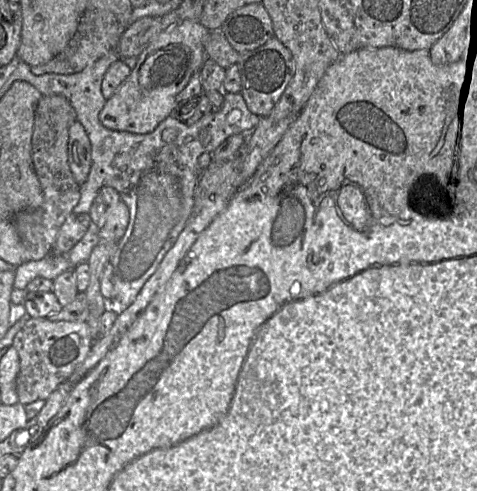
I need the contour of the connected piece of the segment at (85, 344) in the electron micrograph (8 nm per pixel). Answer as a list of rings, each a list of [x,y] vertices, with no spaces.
[[[29,317],[24,326],[16,333],[12,344],[19,355],[17,376],[19,402],[27,405],[36,400],[46,400],[61,383],[71,377],[76,367],[87,357],[92,344],[90,327],[85,321],[52,321],[47,317]]]

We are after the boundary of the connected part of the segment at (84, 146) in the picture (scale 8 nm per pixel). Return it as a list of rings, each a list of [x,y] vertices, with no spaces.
[[[75,121],[69,128],[68,162],[76,182],[81,186],[91,168],[91,143],[83,125]]]

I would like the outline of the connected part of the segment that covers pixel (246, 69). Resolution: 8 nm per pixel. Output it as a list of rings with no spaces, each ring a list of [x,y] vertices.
[[[273,37],[261,47],[240,54],[237,66],[242,79],[241,94],[248,109],[259,117],[267,117],[293,78],[294,62],[290,50]]]

